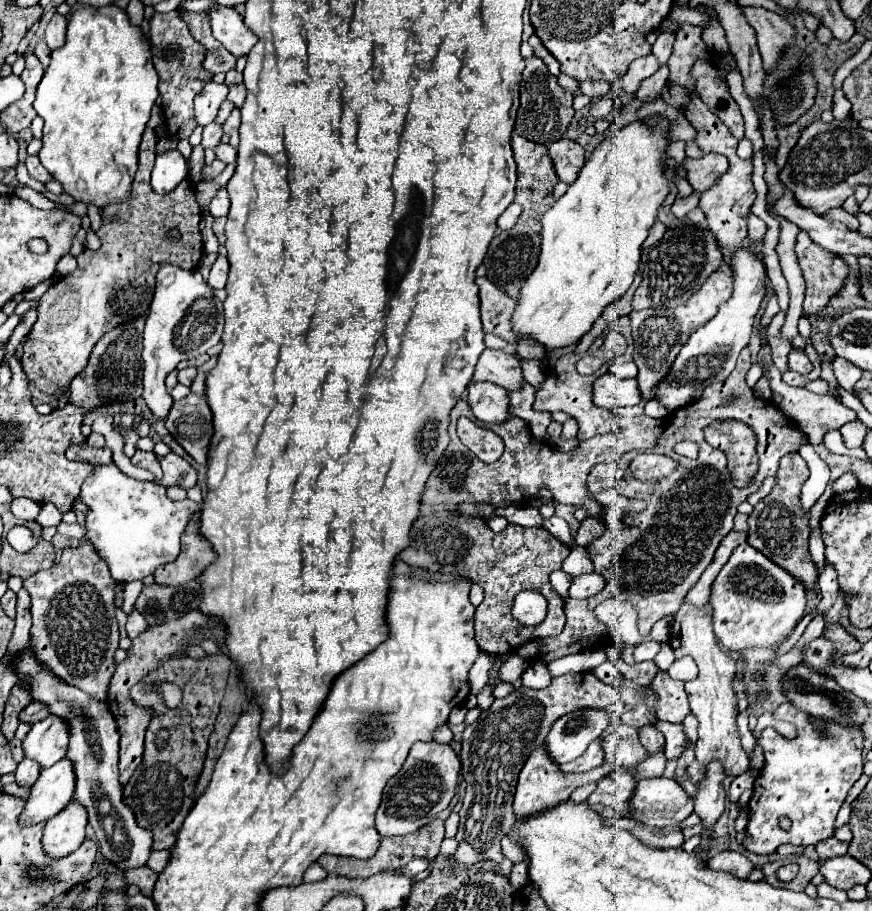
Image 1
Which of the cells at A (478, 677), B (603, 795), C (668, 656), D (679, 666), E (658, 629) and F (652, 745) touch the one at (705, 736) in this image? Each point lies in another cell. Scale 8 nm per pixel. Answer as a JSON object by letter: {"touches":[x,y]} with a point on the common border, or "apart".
{"A":"apart","B":"apart","C":{"touches":[672,648]},"D":{"touches":[695,665]},"E":{"touches":[670,627]},"F":"apart"}

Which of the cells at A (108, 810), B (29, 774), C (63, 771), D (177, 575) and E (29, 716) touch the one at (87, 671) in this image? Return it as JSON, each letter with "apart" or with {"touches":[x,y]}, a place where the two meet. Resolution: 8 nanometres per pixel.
{"A":{"touches":[62,679]},"B":"apart","C":"apart","D":"apart","E":"apart"}

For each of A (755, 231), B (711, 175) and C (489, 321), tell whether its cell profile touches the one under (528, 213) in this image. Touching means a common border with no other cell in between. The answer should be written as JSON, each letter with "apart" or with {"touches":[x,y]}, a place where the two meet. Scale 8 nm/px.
{"A":"apart","B":"apart","C":{"touches":[500,288]}}

